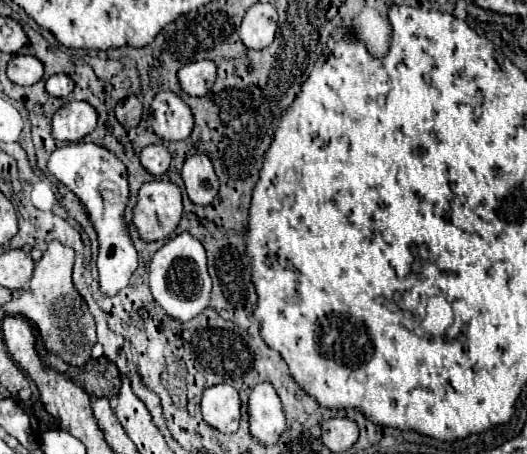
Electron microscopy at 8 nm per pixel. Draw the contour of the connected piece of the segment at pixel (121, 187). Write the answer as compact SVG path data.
M68 143L66 147L60 147L50 155L48 171L62 185L66 185L70 193L76 195L98 235L100 249L96 265L102 295L106 297L118 295L128 285L130 275L138 267L138 253L122 221L122 213L130 195L126 181L126 167L122 167L122 161L114 153L106 151L104 147L98 147L96 143Z

